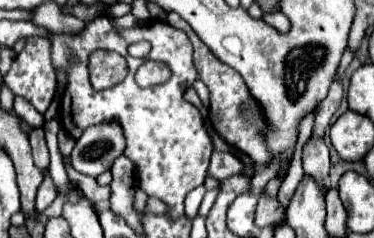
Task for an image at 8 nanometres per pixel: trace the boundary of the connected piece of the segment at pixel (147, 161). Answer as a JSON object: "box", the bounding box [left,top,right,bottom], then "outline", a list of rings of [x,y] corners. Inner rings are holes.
{"box":[50,20,210,220],"outline":[[[156,20],[150,24],[134,26],[130,30],[120,30],[120,32],[98,26],[98,22],[88,22],[84,34],[78,34],[78,36],[52,34],[50,42],[52,42],[54,68],[68,70],[68,84],[66,84],[66,90],[64,90],[62,102],[60,102],[62,128],[76,140],[88,126],[116,120],[122,126],[124,138],[126,138],[124,156],[136,164],[140,190],[144,190],[152,198],[162,200],[168,206],[168,210],[166,210],[168,218],[172,218],[172,220],[180,218],[184,212],[186,194],[192,188],[202,184],[208,162],[210,162],[210,138],[206,134],[202,114],[196,106],[188,104],[182,98],[184,90],[188,86],[192,86],[192,82],[198,78],[196,68],[192,64],[190,38],[182,30],[168,26],[168,22]],[[140,40],[148,40],[152,44],[148,58],[164,60],[172,70],[172,78],[164,84],[158,84],[156,90],[140,88],[134,82],[134,74],[136,74],[138,66],[144,62],[144,58],[130,58],[126,48],[132,42],[140,42]],[[92,50],[114,50],[114,52],[124,54],[124,58],[128,60],[130,72],[122,80],[122,84],[118,84],[110,90],[104,90],[104,92],[96,92],[92,88],[92,84],[88,82],[88,58],[90,58]],[[70,52],[78,54],[78,58],[80,58],[80,62],[76,66],[68,64]]]}

